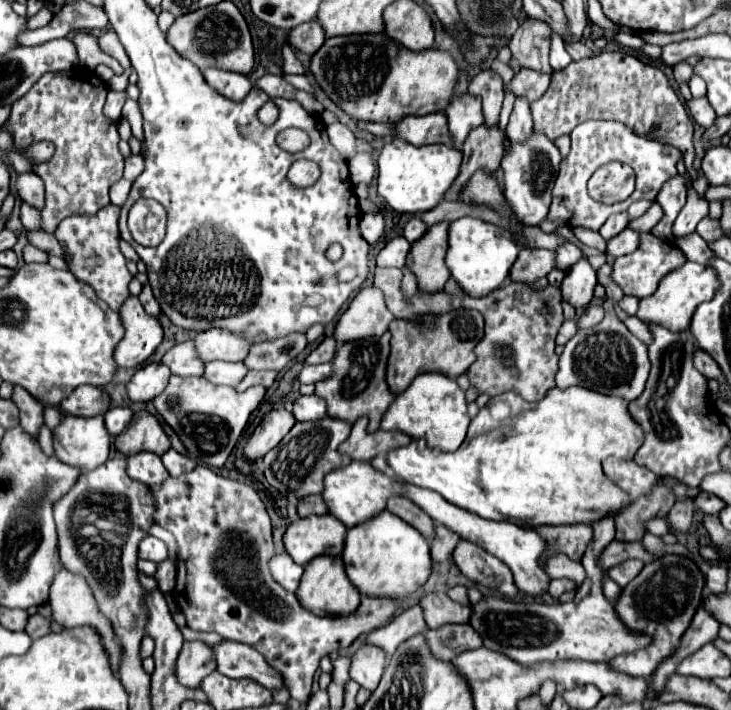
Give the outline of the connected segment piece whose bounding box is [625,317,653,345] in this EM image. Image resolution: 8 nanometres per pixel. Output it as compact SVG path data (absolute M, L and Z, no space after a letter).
M627 317L625 325L627 325L627 329L629 329L637 339L641 339L645 345L649 345L649 339L653 339L649 327L647 327L643 321L639 321L637 317Z

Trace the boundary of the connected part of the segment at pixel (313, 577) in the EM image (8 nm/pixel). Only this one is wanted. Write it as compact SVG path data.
M329 555L315 557L307 563L295 595L301 607L313 611L315 615L351 615L361 603L361 593L349 581L341 557L329 557Z

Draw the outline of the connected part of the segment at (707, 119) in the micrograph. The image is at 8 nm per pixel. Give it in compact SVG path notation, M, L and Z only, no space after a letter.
M693 97L691 101L687 101L687 107L689 107L689 113L693 115L693 119L695 119L699 125L711 127L711 125L715 123L715 119L713 119L715 111L713 111L713 107L709 105L707 97Z

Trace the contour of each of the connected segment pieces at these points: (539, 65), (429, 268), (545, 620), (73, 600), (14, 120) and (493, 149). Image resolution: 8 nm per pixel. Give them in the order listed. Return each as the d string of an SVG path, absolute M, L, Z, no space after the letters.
M527 17L519 29L513 33L509 49L513 57L519 59L521 67L531 67L537 71L553 73L549 65L549 47L551 47L553 29L541 21Z
M447 221L437 223L411 245L407 267L417 277L419 291L441 291L449 279L449 269L445 265L447 227Z
M605 517L601 521L595 521L593 525L593 539L587 545L587 551L581 559L581 565L587 571L587 581L577 589L575 599L571 603L513 603L505 601L495 595L487 595L481 603L473 605L473 617L471 627L483 637L483 645L493 651L501 651L509 655L511 659L519 661L521 665L531 665L535 661L557 661L557 659L581 659L581 661L609 661L613 655L623 655L625 651L637 651L637 647L645 647L649 639L645 635L633 635L621 619L617 619L617 613L613 611L613 605L605 599L601 591L601 579L605 577L605 571L599 567L599 555L601 551L615 539L615 523L613 517Z
M61 569L57 575L55 575L55 581L51 585L51 595L49 595L49 605L51 605L51 611L53 611L53 619L63 625L63 627L77 627L77 625L91 625L95 627L99 633L101 633L101 639L103 639L103 645L109 653L109 659L111 659L111 667L113 671L117 673L119 669L119 655L121 655L121 649L117 645L117 639L113 637L113 629L109 625L109 621L99 613L97 609L97 601L89 589L89 585L85 583L85 579L81 579L81 575L73 575L71 571L67 569Z
M73 67L73 71L53 71L49 75L43 75L25 95L21 101L13 103L11 115L5 121L3 129L13 137L15 145L19 149L27 147L33 141L53 141L57 151L55 155L45 161L33 165L33 171L43 179L45 183L45 209L41 211L43 219L43 231L53 233L53 229L69 215L95 215L101 207L109 203L109 187L121 179L123 175L123 157L117 149L119 133L115 131L115 123L105 117L103 105L107 97L109 85L101 81L91 69L85 67Z
M485 123L481 127L475 127L463 147L463 165L461 165L461 173L455 179L453 187L449 189L449 197L459 197L463 185L469 181L469 177L477 171L477 169L485 169L485 171L497 171L501 157L503 157L503 141L505 135L503 131L497 127L485 127Z

